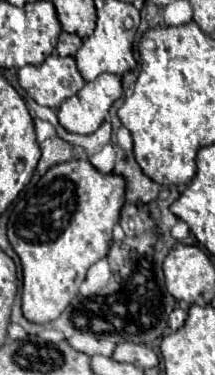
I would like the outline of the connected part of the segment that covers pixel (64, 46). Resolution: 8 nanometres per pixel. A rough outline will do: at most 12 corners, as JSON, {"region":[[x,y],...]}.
{"region":[[61,32],[57,54],[75,56],[81,46],[81,38],[77,34]]}

